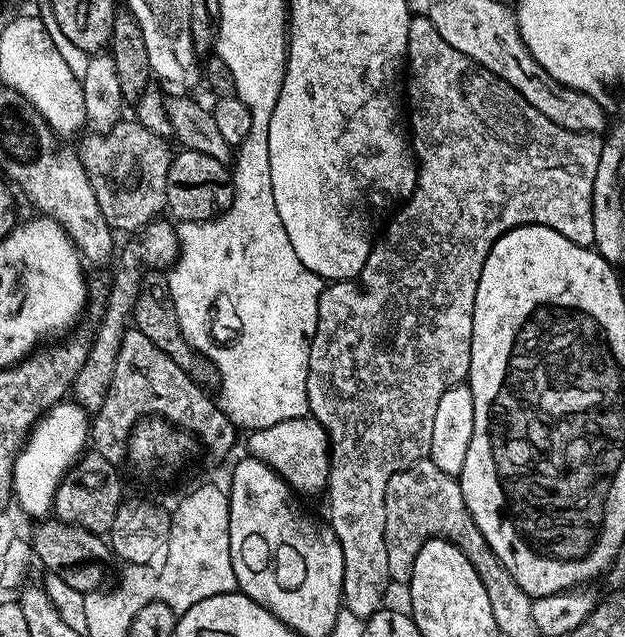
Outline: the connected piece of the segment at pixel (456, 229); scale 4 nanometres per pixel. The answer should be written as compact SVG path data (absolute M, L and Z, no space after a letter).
M412 16L409 23L405 97L409 102L411 148L415 150L415 161L419 165L415 190L411 197L402 202L398 212L386 222L381 236L372 244L369 259L365 259L365 267L360 271L359 276L349 281L332 281L324 288L319 300L317 327L310 341L307 372L307 407L310 416L314 417L327 433L327 442L331 445L331 470L327 476L325 498L327 497L327 513L331 516L329 518L331 530L335 532L335 538L341 543L343 605L349 611L353 611L353 615L364 619L371 617L378 609L384 608L383 596L386 595L387 588L392 588L393 585L389 575L389 558L385 552L385 491L389 487L389 479L393 479L397 471L408 469L413 463L424 460L430 454L433 443L433 418L437 415L437 403L441 403L441 395L445 395L449 387L462 385L468 380L471 371L473 307L477 299L477 283L481 279L481 271L485 267L485 259L489 255L491 244L502 233L508 233L511 229L522 225L544 225L556 229L561 235L565 235L565 239L573 243L594 246L591 200L597 163L605 145L604 138L598 133L569 131L565 127L557 127L553 119L545 119L545 115L541 115L541 111L537 111L537 107L533 107L533 103L525 100L516 89L509 87L509 83L505 83L497 75L493 75L493 71L469 59L469 55L461 55L457 47L449 47L449 43L445 43L445 39L437 35L437 27L433 27L433 23L429 23L429 19L424 17Z

